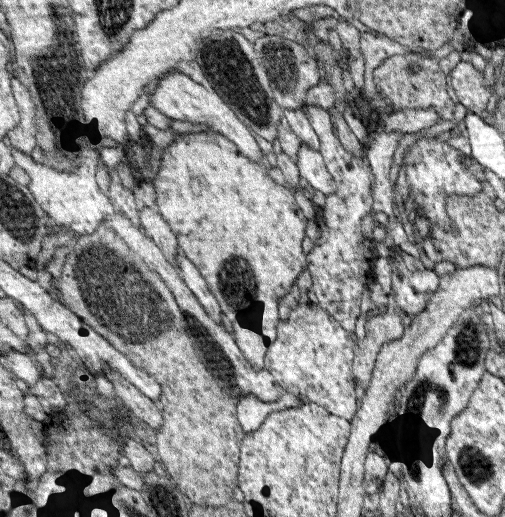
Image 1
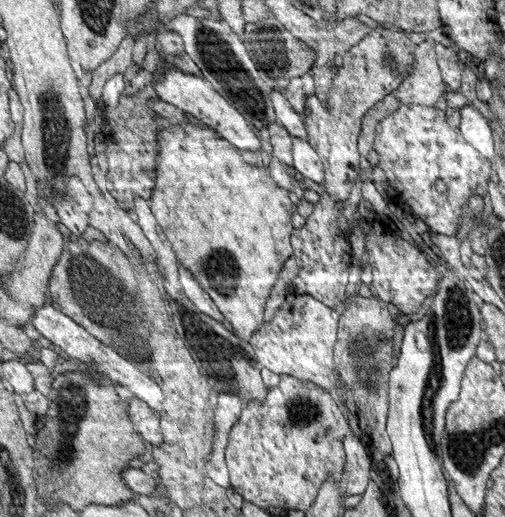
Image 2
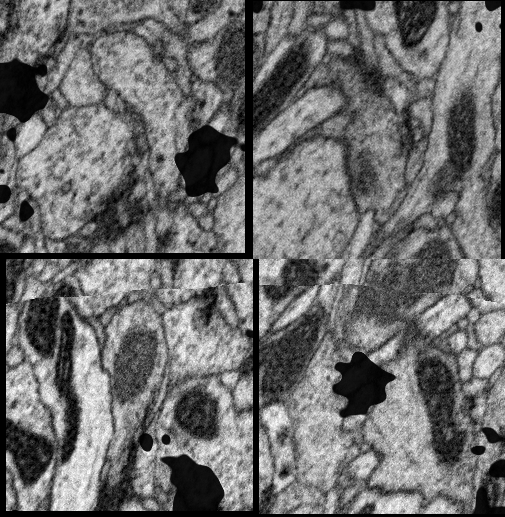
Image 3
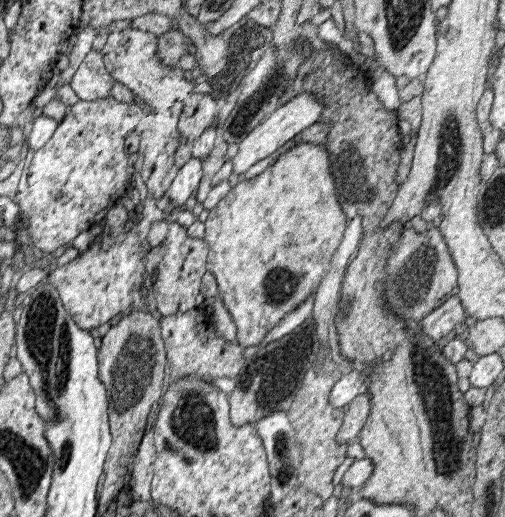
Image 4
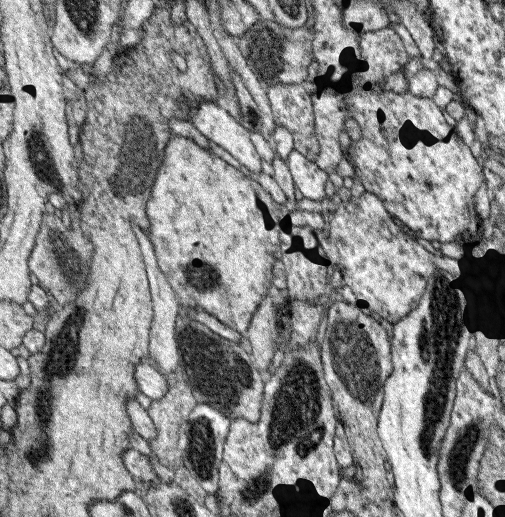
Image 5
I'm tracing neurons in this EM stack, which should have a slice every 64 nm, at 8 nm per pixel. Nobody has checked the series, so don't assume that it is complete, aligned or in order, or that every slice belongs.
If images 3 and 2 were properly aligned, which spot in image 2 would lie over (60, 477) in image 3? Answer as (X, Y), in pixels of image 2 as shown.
(437, 472)

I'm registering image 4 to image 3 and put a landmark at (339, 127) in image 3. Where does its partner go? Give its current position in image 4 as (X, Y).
(324, 132)

